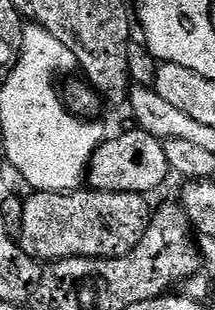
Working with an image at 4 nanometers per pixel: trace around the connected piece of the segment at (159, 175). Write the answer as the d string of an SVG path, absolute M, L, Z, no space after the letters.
M130 127L127 133L119 137L107 136L103 140L86 168L85 184L96 193L151 195L171 177L168 155L164 155L164 142L156 135L148 135L148 131Z

